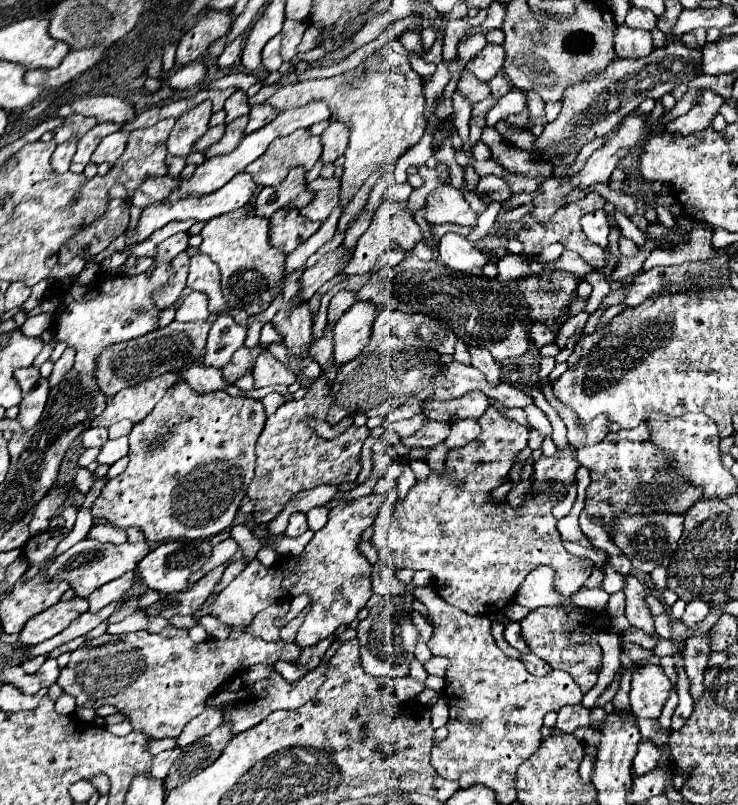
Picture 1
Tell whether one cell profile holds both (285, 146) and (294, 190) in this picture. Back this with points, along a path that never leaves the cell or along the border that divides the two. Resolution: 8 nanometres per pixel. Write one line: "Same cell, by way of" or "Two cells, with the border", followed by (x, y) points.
Two cells, with the border (263, 187), (279, 185), (286, 179), (288, 173), (293, 168), (303, 168), (306, 172)

